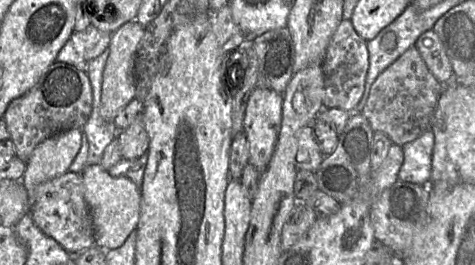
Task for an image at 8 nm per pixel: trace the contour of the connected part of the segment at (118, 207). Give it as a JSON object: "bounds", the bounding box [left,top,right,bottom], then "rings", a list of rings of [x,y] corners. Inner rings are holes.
{"bounds":[82,165,141,249],"rings":[[[87,165],[82,172],[84,198],[92,218],[95,246],[102,249],[121,247],[136,229],[140,217],[141,190],[127,177],[112,177],[101,165]]]}

